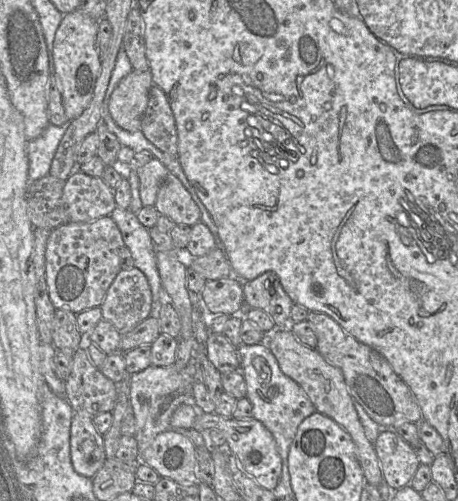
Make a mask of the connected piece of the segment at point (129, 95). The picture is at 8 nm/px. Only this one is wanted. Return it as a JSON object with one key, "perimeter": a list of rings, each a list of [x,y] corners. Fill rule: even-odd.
{"perimeter":[[[133,70],[124,77],[109,99],[109,112],[115,123],[129,132],[141,130],[149,92],[154,85],[151,70]]]}

